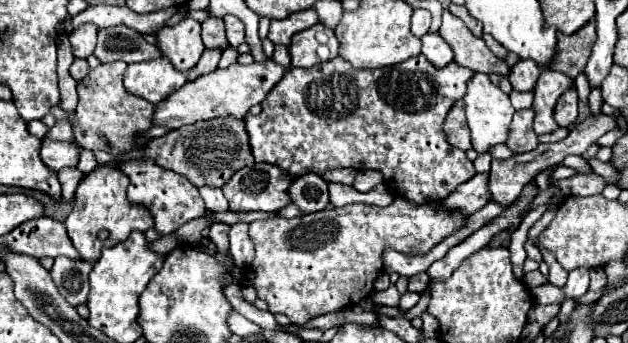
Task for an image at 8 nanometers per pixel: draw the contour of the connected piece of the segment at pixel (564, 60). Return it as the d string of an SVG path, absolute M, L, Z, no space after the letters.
M595 18L585 24L581 30L577 30L571 36L565 34L557 34L559 36L559 44L557 44L557 58L553 60L551 68L553 70L561 70L563 74L569 74L569 78L577 78L591 54L591 46L597 40L597 28L595 28Z

